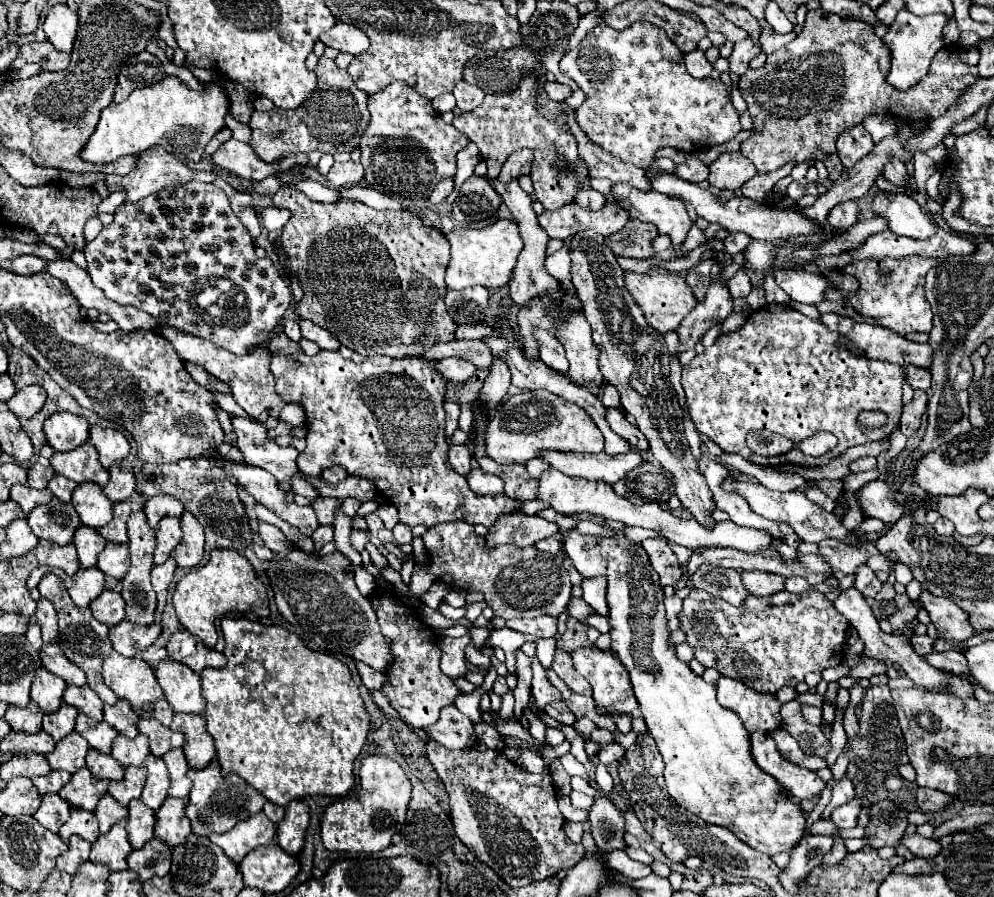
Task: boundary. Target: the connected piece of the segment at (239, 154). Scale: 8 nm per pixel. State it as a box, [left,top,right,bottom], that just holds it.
[212,138,308,180]

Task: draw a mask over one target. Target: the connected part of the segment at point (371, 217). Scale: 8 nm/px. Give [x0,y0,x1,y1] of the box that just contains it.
[272,186,456,358]

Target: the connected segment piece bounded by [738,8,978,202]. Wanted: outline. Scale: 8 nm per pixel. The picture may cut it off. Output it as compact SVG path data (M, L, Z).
M820 8L810 10L802 32L784 48L768 54L762 68L750 68L738 82L754 128L758 130L756 136L740 144L740 152L752 160L758 170L758 176L744 182L742 194L764 202L764 196L772 186L780 178L790 176L796 162L808 158L822 160L830 172L830 180L838 180L844 166L836 152L836 138L844 130L860 124L866 116L880 112L902 118L906 124L932 122L946 114L960 94L978 80L978 68L962 62L956 46L942 48L928 74L906 92L896 90L886 82L890 62L892 52L874 34L874 26L854 18L840 18Z

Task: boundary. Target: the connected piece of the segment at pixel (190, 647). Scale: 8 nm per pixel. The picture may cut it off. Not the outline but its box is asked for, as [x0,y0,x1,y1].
[166,630,226,674]

